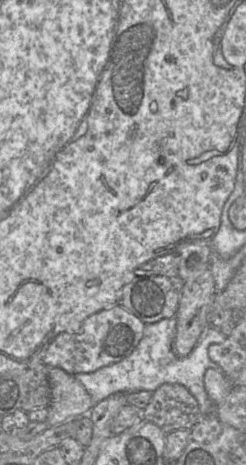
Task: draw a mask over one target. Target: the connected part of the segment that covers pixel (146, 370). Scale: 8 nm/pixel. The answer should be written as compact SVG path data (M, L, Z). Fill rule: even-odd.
M165 318L158 322L146 324L143 337L135 350L123 360L102 367L91 373L71 374L83 385L97 403L115 393L133 393L138 391L154 392L163 384L180 384L186 387L197 399L202 415L214 414L215 406L211 402L205 387L204 374L207 369L213 368L222 372L222 369L208 356L208 348L212 344L219 344L227 336L214 326L208 326L192 352L184 357L178 357L173 351L173 342L176 335L176 319Z

